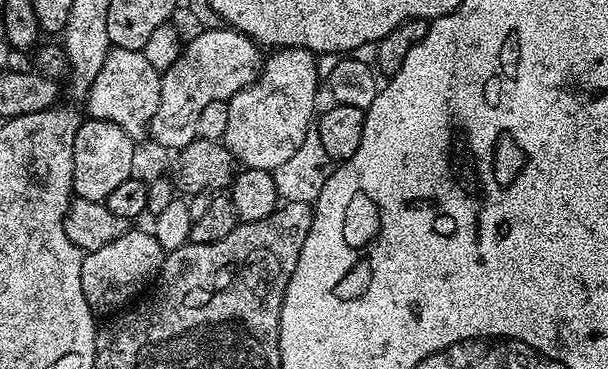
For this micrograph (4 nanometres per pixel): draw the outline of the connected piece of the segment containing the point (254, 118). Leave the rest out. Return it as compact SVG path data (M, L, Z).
M280 48L270 53L271 57L262 61L259 77L249 86L241 89L236 96L227 101L229 123L225 125L222 143L226 144L232 156L243 168L256 168L273 173L275 168L289 161L301 146L316 119L315 95L321 92L321 72L315 65L316 53L307 48Z

